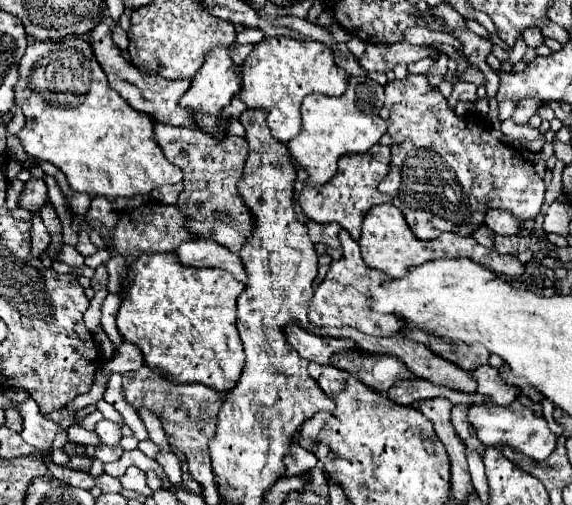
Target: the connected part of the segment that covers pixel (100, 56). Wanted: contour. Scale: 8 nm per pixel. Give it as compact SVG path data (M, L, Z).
M100 23L92 33L90 33L90 45L94 49L96 61L100 63L100 67L104 69L106 77L108 77L108 85L118 91L118 95L136 111L150 115L154 121L164 123L164 125L176 125L176 127L190 127L196 129L194 117L190 113L190 109L182 109L178 105L178 99L182 97L182 93L186 93L190 79L180 79L180 81L170 81L164 77L158 77L156 73L142 73L136 65L132 65L126 57L122 57L122 51L114 45L112 41L112 31L106 23Z

